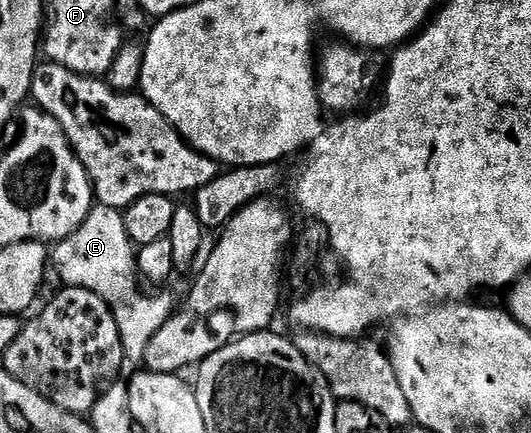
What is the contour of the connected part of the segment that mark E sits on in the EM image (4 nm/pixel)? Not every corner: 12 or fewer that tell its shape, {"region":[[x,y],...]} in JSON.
{"region":[[94,204],[51,253],[113,311],[127,375],[175,311],[139,291],[124,214]]}

